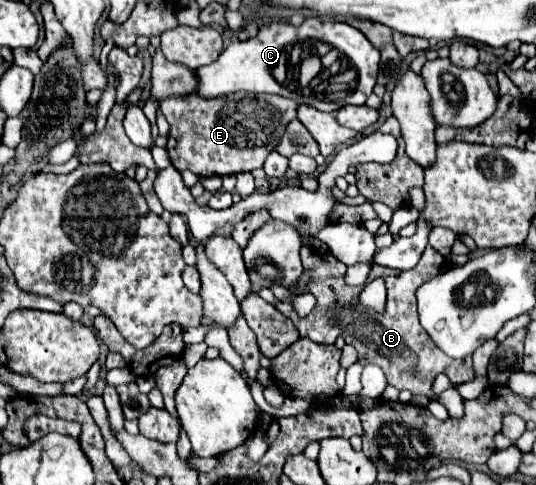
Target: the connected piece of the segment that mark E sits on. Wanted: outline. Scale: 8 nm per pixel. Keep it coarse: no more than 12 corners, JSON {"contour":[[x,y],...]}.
{"contour":[[233,93],[159,105],[179,173],[263,167],[297,103]]}

